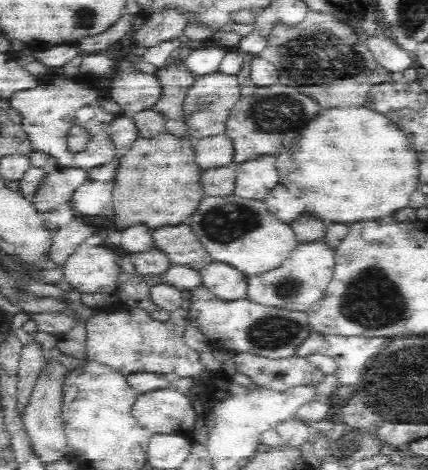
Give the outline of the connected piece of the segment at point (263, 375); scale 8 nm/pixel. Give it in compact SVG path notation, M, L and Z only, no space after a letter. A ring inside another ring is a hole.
M239 353L233 358L237 373L247 376L260 389L287 392L295 388L317 388L327 375L309 362L308 357L298 355L271 359L255 354Z

